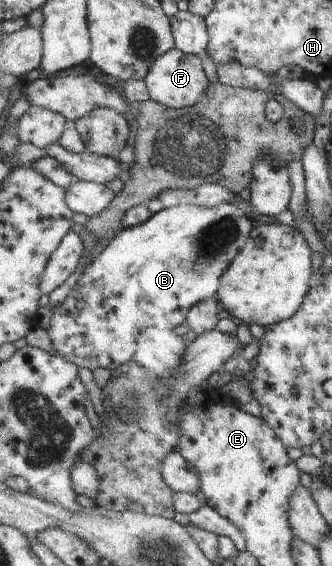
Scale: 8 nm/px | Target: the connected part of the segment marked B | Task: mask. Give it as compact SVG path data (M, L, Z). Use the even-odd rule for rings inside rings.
M223 203L219 208L205 208L194 204L182 204L173 208L164 208L143 224L131 228L124 228L122 232L117 234L109 241L109 244L101 251L98 257L90 258L88 266L81 274L80 280L73 287L72 291L64 300L63 304L52 307L53 314L49 331L50 337L54 342L54 347L58 350L58 354L65 357L68 361L75 363L78 367L85 367L94 371L94 369L109 369L111 372L117 370L121 365L127 364L134 359L137 350L137 337L139 333L147 327L155 327L156 329L173 330L178 325L185 325L187 315L194 305L203 302L205 299L216 297L221 286L221 277L230 267L236 256L243 251L243 247L247 241L251 239L251 233L256 225L252 225L250 217L238 207L236 203Z

